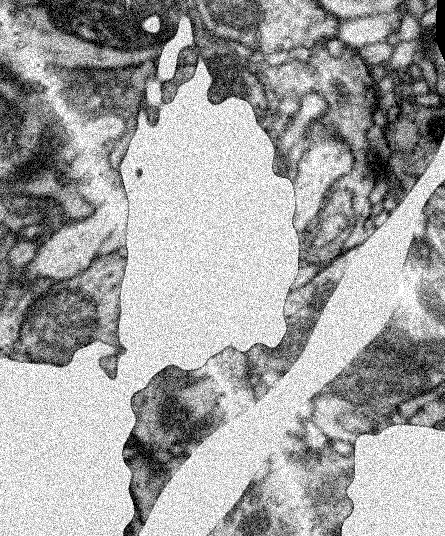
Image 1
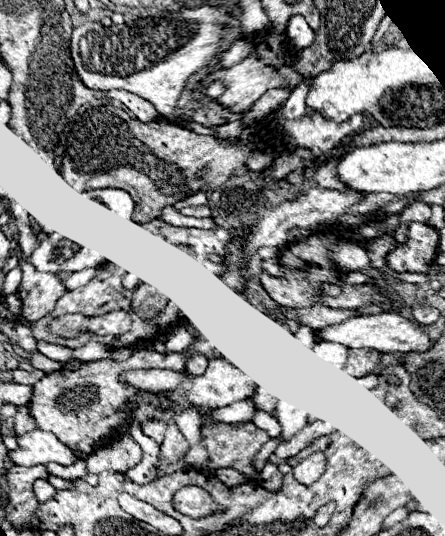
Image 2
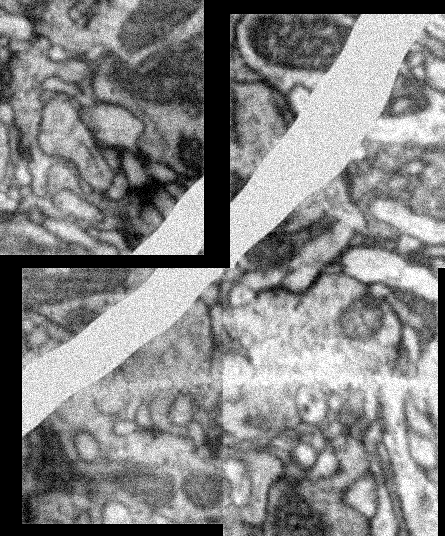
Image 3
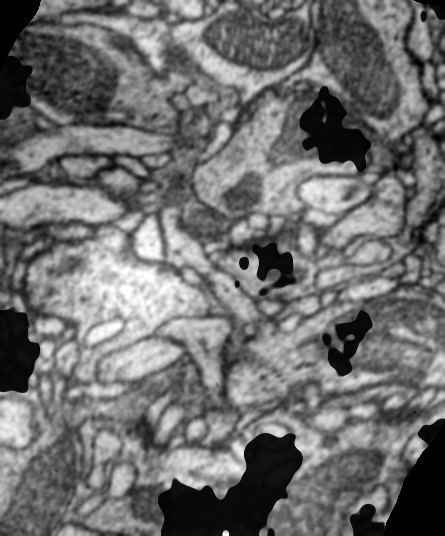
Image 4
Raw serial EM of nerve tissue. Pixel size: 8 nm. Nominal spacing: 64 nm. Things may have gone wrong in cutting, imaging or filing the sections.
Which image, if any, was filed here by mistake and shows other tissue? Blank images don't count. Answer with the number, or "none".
none

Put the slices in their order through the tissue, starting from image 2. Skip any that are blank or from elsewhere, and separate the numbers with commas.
2, 4, 3, 1

